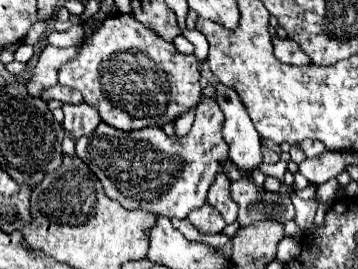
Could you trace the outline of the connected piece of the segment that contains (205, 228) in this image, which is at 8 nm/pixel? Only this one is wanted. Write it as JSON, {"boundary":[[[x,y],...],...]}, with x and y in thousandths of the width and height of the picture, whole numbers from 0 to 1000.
{"boundary":[[[570,758],[564,773],[542,781],[525,796],[531,825],[559,855],[559,862],[581,862],[581,870],[603,870],[603,862],[620,862],[631,825],[626,810],[615,803],[615,788],[603,773],[592,773],[587,758]]]}

